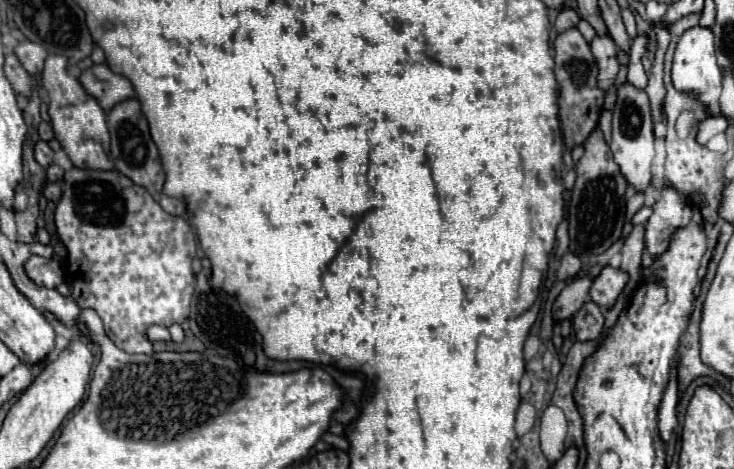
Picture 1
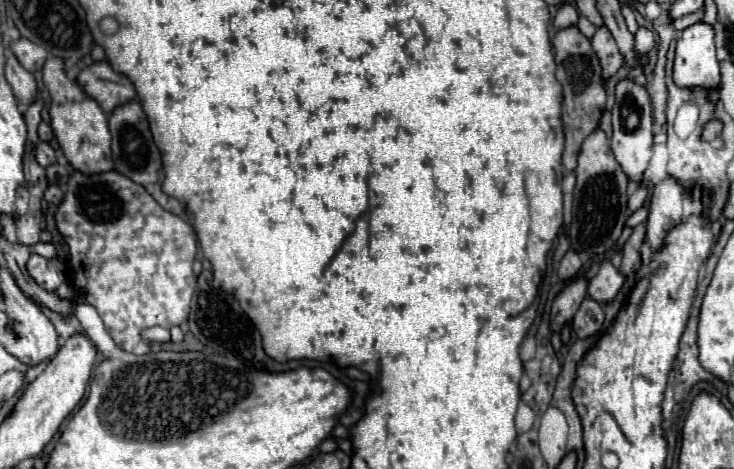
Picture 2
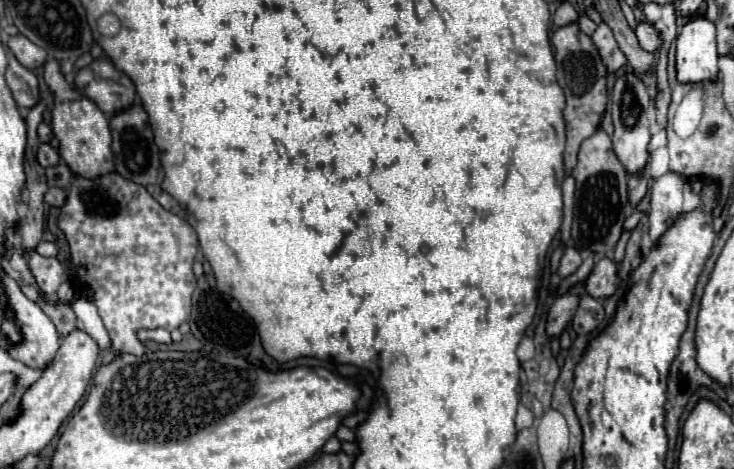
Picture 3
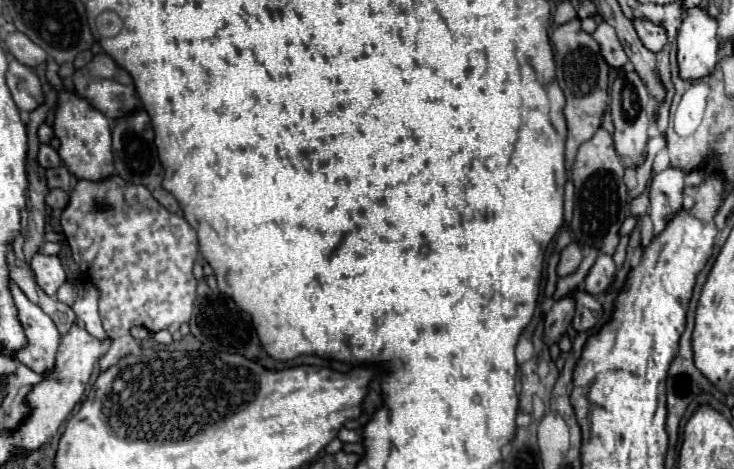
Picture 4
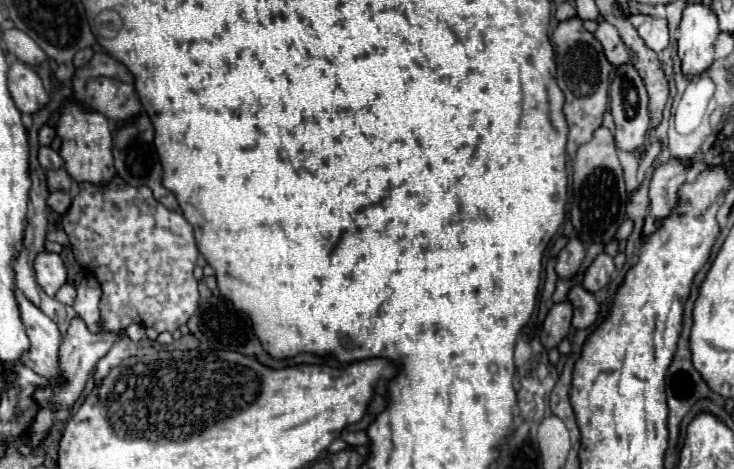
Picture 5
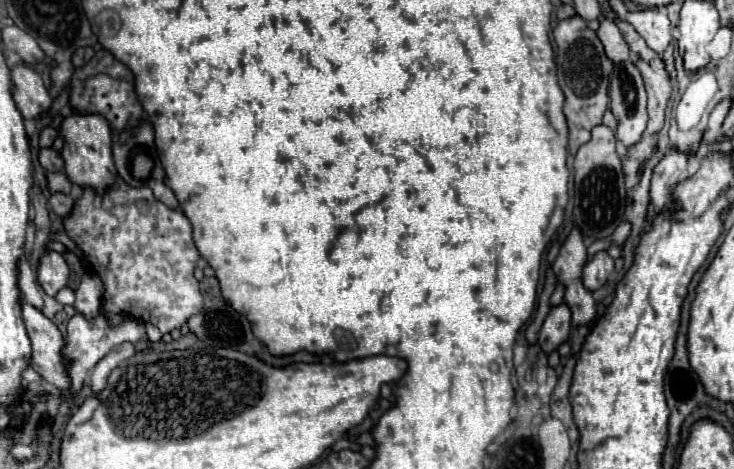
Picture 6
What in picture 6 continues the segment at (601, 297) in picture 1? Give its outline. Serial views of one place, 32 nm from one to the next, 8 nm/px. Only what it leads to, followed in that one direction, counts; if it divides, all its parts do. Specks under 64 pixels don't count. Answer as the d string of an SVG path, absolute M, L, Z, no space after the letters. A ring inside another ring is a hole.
M598 252L594 254L588 264L584 266L584 272L582 272L582 280L584 280L584 286L588 290L596 290L600 286L606 284L610 272L614 270L614 260L608 256L608 252Z

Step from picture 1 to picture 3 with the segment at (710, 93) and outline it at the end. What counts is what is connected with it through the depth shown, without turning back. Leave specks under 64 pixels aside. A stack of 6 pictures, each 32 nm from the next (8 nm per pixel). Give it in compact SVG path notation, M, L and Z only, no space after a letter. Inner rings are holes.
M706 16L690 18L678 34L676 70L680 82L714 80L718 74L716 24Z

